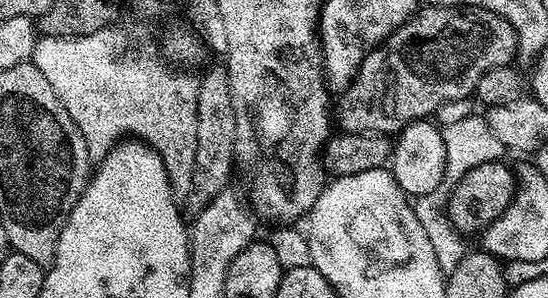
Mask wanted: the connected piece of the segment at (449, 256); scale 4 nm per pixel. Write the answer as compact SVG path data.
M472 114L463 120L453 122L453 124L444 125L441 128L442 139L445 143L445 176L441 184L433 192L418 195L414 201L415 215L421 223L421 228L429 236L430 243L433 244L433 250L437 252L437 258L445 260L445 268L448 273L457 268L461 260L467 253L467 247L464 246L464 237L455 229L455 226L448 219L447 204L453 188L460 182L462 176L467 171L472 171L478 165L500 161L505 155L506 150L497 136L489 131L487 119L484 115Z

